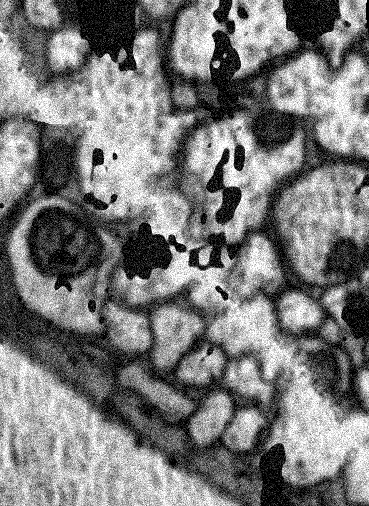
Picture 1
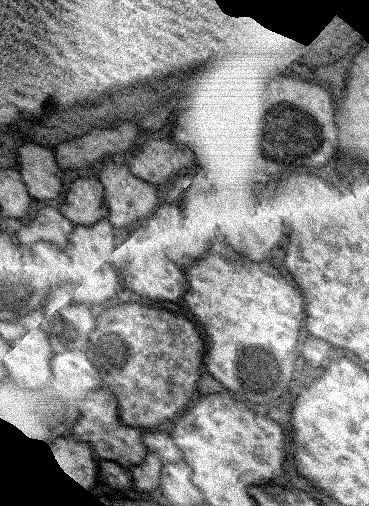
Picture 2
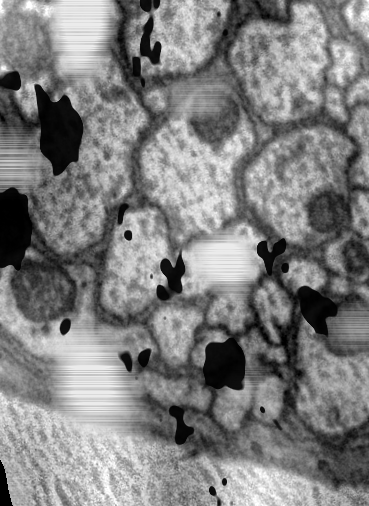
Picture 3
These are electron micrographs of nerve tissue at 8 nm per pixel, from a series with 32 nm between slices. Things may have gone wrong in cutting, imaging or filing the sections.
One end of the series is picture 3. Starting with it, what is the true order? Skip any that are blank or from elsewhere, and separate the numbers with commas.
3, 2, 1

